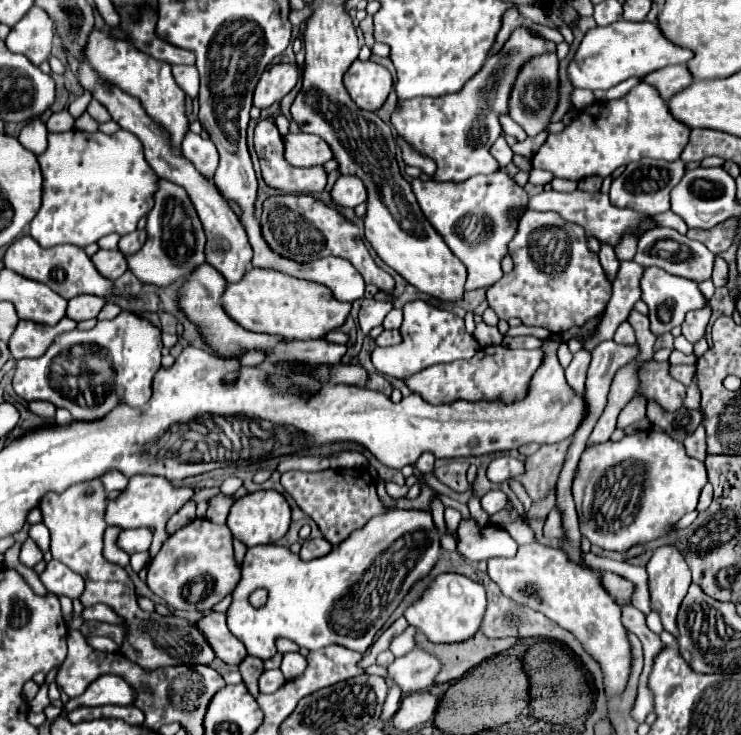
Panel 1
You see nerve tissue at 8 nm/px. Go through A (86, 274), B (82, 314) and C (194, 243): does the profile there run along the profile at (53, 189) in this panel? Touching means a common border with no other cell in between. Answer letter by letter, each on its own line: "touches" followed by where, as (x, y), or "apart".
A: touches (52, 246)
B: apart
C: touches (152, 196)

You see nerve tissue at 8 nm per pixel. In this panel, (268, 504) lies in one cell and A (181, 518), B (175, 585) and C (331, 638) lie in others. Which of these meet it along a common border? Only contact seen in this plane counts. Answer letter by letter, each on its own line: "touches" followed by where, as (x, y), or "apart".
A: apart
B: touches (229, 530)
C: touches (263, 544)

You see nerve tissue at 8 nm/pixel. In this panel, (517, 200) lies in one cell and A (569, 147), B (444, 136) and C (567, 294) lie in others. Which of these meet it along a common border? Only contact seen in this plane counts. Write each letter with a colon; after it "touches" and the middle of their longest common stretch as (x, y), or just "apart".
A: apart
B: touches (466, 178)
C: touches (511, 238)

